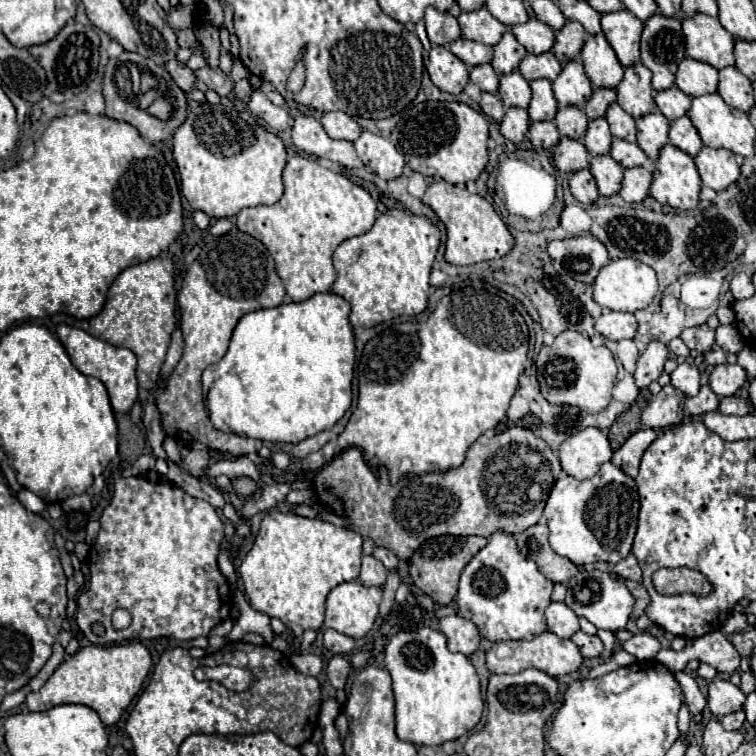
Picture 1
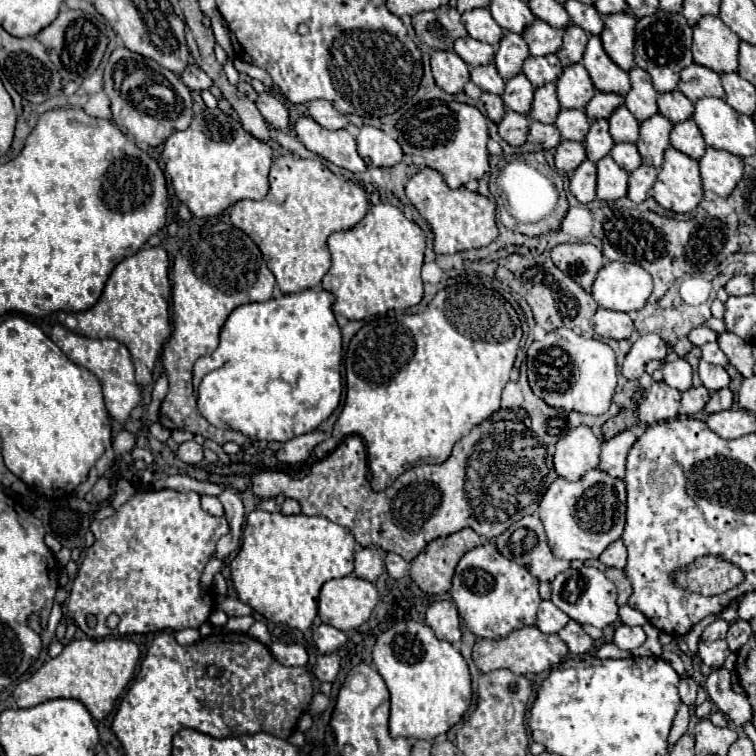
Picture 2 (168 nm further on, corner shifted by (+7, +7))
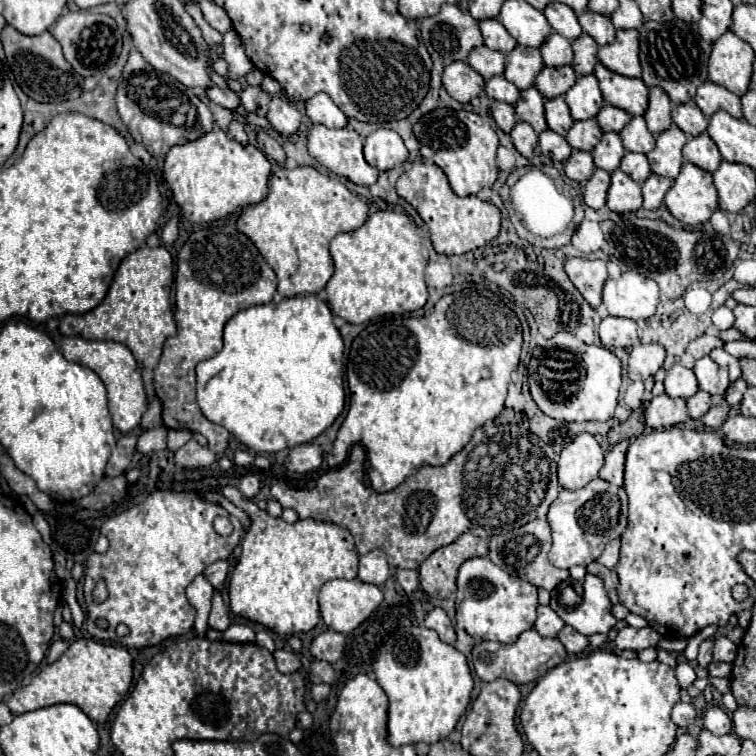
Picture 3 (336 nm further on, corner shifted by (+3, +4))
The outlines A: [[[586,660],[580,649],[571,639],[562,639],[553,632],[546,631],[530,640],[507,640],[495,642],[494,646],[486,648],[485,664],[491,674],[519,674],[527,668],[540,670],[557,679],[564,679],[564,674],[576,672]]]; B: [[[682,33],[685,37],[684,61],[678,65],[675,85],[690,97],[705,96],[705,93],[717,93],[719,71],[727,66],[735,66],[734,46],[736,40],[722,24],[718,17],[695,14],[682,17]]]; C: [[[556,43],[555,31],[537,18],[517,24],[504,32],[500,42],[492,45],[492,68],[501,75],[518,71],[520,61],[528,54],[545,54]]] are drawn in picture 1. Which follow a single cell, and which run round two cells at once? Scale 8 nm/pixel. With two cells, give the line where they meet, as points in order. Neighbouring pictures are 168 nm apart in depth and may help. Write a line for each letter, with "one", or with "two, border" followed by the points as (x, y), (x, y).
A: one
B: two, border (686, 58), (698, 59), (709, 63), (719, 70)
C: two, border (509, 30), (517, 41), (529, 53)

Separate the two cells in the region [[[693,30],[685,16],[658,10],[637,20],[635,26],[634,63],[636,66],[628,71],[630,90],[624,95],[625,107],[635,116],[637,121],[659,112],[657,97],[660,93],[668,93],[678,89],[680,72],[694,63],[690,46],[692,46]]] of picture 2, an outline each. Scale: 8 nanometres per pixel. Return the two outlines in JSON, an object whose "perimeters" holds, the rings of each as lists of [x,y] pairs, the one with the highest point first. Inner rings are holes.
{"perimeters":[[[[658,10],[637,20],[635,26],[634,63],[647,71],[658,94],[678,89],[680,72],[694,63],[690,46],[692,46],[693,30],[685,16]]],[[[634,66],[628,74],[630,90],[623,97],[624,104],[637,121],[643,122],[659,112],[658,92],[653,87],[651,76],[647,71]]]]}

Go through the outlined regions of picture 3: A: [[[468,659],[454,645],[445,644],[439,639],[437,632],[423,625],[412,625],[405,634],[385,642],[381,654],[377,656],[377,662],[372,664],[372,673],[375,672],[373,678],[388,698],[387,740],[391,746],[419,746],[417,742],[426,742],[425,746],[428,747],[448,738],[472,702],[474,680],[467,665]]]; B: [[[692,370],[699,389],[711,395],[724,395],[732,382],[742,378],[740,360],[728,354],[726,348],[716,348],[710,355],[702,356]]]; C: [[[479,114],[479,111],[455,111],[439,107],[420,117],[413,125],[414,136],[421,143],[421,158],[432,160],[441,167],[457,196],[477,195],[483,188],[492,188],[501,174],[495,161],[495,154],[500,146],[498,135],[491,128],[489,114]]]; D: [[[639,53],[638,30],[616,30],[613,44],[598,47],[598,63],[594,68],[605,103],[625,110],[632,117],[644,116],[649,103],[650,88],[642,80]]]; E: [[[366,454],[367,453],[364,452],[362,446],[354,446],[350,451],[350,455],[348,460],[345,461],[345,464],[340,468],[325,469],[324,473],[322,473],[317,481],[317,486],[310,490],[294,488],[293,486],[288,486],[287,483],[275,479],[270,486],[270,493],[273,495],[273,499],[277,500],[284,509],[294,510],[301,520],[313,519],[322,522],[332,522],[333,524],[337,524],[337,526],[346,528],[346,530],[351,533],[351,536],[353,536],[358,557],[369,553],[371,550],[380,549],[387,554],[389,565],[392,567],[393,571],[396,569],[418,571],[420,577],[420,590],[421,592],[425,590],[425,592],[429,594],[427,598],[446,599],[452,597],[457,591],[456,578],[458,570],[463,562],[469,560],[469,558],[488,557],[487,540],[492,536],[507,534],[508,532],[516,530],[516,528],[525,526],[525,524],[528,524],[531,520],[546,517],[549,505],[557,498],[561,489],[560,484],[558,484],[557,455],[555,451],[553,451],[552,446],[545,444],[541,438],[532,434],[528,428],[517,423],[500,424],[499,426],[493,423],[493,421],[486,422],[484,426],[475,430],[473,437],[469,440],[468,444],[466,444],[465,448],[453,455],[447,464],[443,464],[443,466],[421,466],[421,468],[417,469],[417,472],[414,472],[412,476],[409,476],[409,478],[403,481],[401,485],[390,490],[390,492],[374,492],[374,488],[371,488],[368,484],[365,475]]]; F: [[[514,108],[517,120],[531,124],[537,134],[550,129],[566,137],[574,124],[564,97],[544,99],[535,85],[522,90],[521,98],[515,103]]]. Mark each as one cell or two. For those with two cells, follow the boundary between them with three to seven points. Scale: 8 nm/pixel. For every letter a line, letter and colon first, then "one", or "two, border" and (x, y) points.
A: one
B: two, border (710, 355), (727, 373), (731, 382)
C: one
D: two, border (598, 63), (600, 62), (608, 69), (622, 75), (641, 78)
E: two, border (486, 540), (471, 531), (465, 531), (451, 543), (435, 549), (418, 566), (418, 570)
F: two, border (544, 99), (543, 108), (548, 128)

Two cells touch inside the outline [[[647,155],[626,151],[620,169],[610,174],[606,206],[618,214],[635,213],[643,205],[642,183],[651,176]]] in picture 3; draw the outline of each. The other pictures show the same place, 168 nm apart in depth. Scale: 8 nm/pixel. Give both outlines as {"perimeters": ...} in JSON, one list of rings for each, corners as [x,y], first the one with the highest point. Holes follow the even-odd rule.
{"perimeters":[[[[626,151],[620,162],[620,169],[632,180],[640,183],[645,182],[652,173],[647,155],[637,152]]],[[[621,169],[610,174],[611,186],[606,206],[618,214],[635,213],[643,205],[642,183],[635,182]]]]}

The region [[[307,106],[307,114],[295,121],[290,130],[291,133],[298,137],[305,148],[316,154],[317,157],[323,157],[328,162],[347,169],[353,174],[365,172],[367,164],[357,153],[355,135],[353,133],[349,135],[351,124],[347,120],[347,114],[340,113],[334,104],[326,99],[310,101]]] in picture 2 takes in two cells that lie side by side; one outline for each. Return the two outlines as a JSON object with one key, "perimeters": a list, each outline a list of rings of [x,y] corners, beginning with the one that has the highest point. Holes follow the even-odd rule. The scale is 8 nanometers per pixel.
{"perimeters":[[[[318,99],[308,103],[308,114],[327,130],[338,131],[339,129],[349,129],[350,122],[347,114],[340,113],[331,101]]],[[[307,113],[295,121],[290,131],[317,157],[323,157],[353,174],[366,171],[366,161],[359,157],[355,135],[349,135],[349,129],[327,130]]]]}

